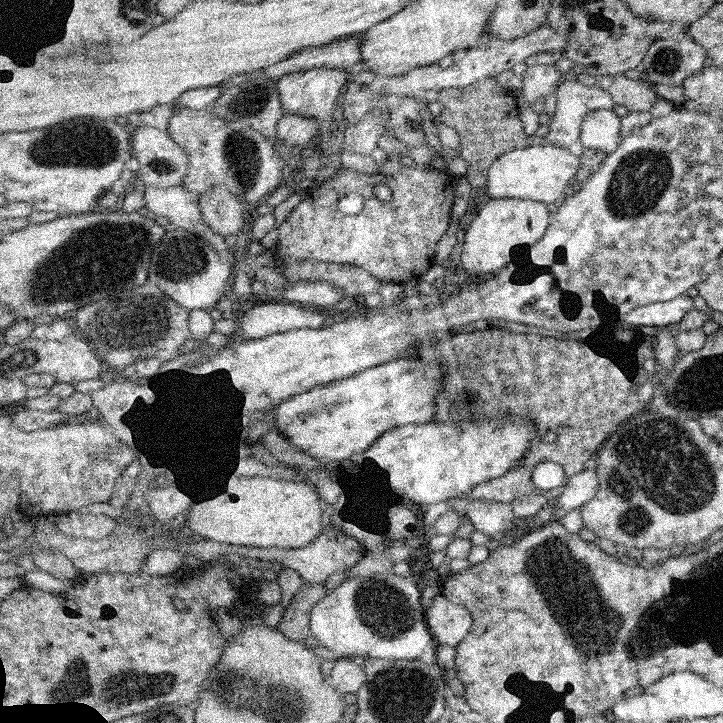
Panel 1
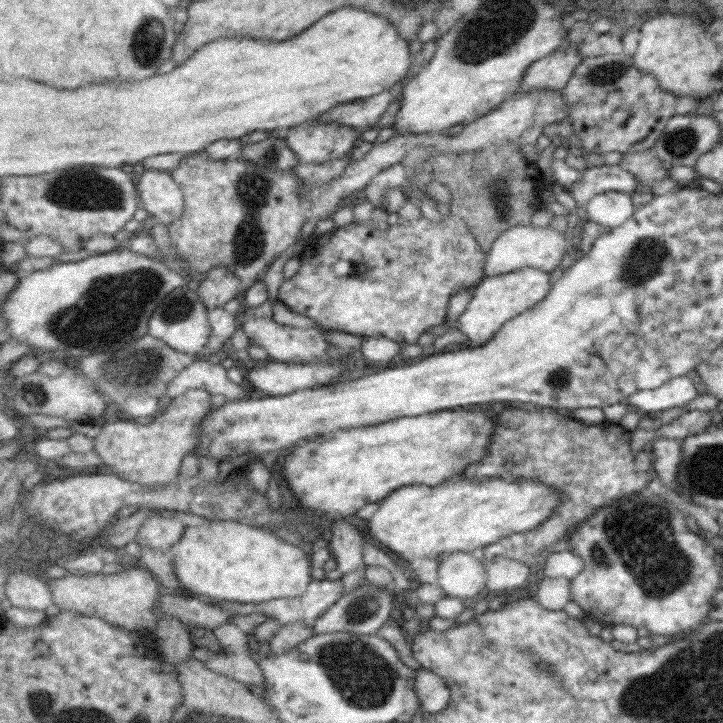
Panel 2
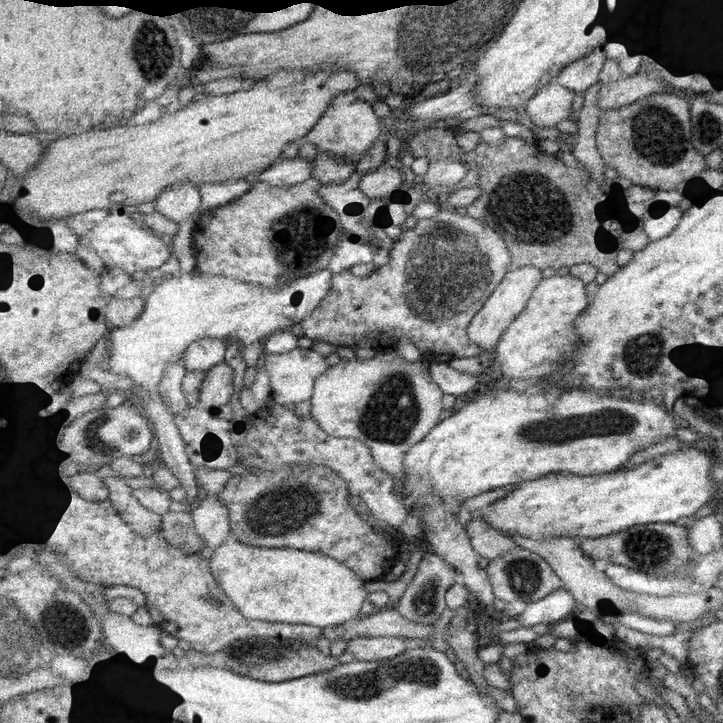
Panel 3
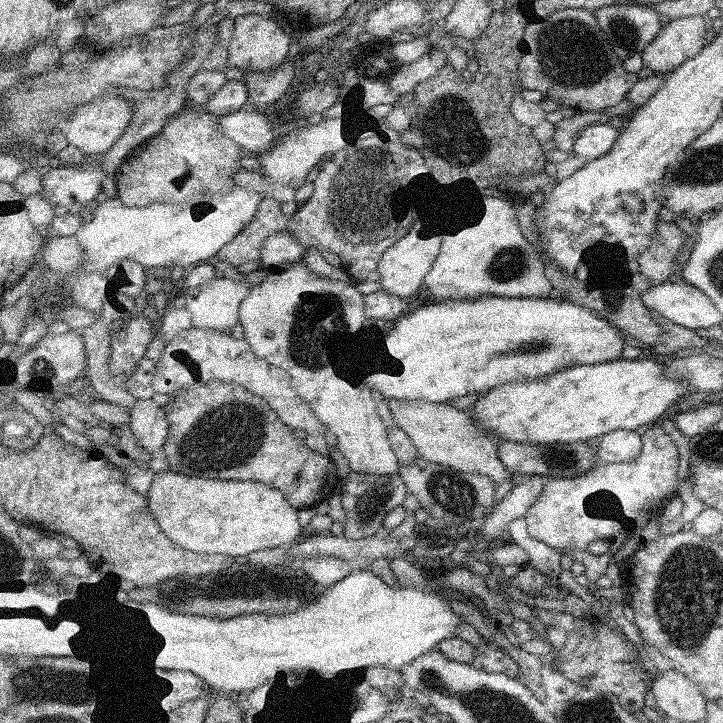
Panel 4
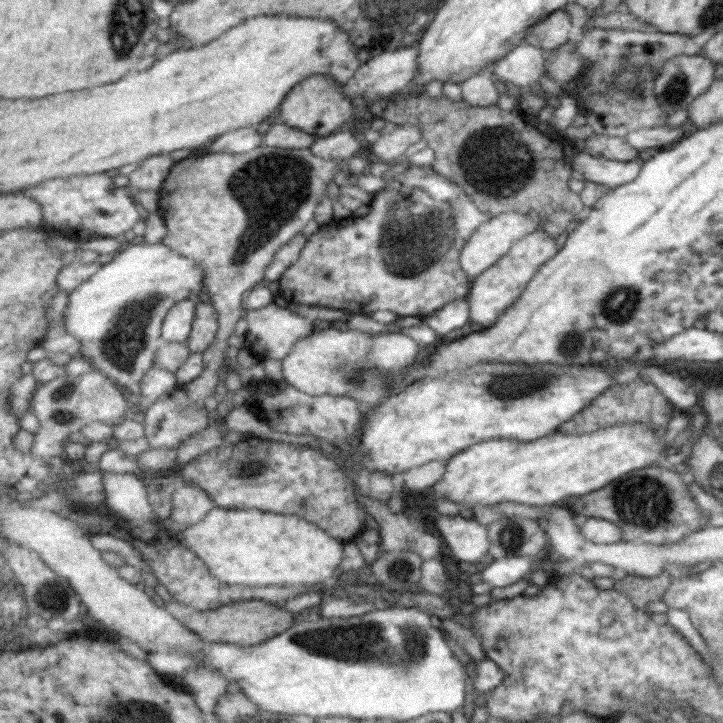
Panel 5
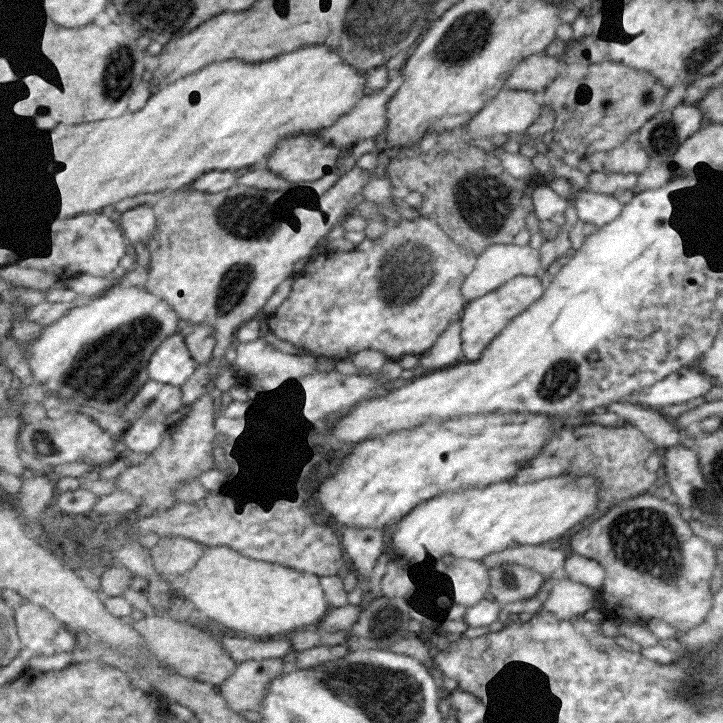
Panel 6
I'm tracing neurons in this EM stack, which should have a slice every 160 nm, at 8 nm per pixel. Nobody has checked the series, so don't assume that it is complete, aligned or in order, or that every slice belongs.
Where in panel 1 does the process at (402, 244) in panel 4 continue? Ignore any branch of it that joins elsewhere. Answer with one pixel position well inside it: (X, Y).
(543, 173)

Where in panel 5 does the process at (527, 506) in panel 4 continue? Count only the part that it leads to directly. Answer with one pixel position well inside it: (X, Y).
(500, 573)

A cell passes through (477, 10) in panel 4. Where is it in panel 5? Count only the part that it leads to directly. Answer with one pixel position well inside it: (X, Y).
(525, 68)

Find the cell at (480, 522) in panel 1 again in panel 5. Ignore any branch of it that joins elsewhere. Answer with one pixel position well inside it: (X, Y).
(469, 539)

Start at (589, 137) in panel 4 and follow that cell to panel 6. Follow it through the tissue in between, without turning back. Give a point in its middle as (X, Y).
(599, 209)

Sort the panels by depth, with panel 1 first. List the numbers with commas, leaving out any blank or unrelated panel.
1, 2, 6, 5, 3, 4

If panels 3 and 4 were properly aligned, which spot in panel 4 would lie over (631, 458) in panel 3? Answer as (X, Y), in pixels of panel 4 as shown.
(559, 378)

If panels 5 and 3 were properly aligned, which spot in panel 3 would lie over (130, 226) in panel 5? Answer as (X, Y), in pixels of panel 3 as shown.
(155, 266)

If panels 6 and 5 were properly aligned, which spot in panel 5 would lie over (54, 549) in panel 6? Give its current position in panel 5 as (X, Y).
(64, 515)

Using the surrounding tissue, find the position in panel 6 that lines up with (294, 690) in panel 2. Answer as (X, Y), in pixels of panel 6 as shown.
(320, 720)

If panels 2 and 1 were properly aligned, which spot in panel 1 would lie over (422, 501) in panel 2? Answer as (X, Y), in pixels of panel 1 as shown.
(435, 431)

